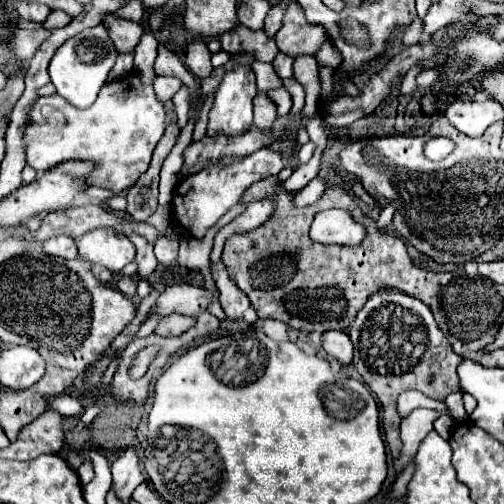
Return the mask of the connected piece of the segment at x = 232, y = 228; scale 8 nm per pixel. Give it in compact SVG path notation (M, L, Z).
M256 201L256 203L250 203L242 215L238 215L232 223L228 223L226 227L222 227L222 229L216 233L216 237L214 237L214 249L212 249L210 259L212 259L214 263L220 261L220 253L222 253L224 241L226 241L230 235L256 229L258 225L262 225L262 223L270 217L272 211L274 211L272 201Z

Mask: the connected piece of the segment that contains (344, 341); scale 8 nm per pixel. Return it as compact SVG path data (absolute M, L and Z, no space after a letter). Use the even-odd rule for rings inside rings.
M326 331L322 333L322 347L328 355L336 357L342 365L350 365L352 363L352 341L344 331Z

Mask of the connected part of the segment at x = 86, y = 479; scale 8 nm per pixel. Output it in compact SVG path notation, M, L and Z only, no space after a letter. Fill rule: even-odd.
M84 461L78 469L78 477L80 477L80 483L82 485L88 485L92 479L94 479L94 469L92 469L92 461Z

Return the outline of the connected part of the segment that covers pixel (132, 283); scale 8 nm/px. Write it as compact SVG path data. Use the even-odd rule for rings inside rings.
M124 275L118 279L118 289L128 295L134 297L136 295L136 283L138 283L138 275Z

